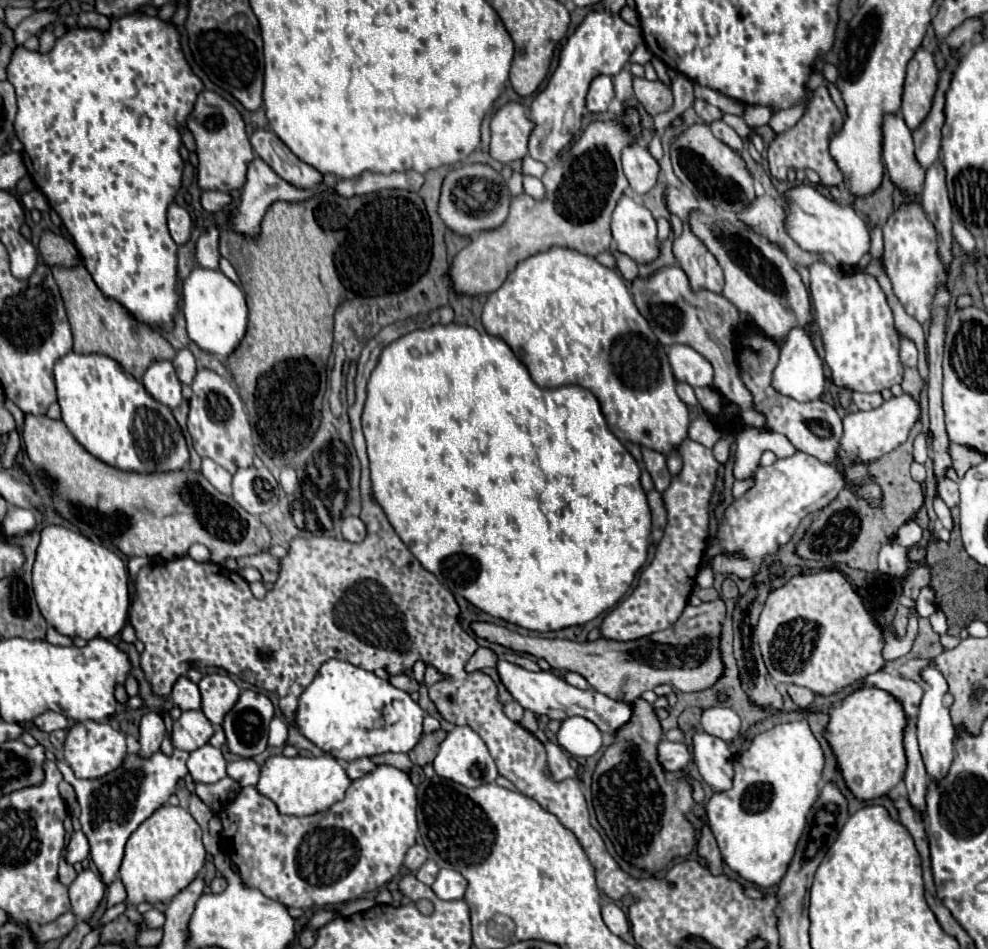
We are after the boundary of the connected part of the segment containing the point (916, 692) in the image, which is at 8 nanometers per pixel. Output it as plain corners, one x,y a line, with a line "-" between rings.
877,671
873,675
865,675
863,679
859,679
859,683
865,687
877,687
877,689
883,689
887,693
891,693
905,709
907,717
915,719
917,717
917,711
919,711
919,701
921,701
921,695
923,695
923,687
909,681
909,679
903,679
895,673
885,673
885,671

